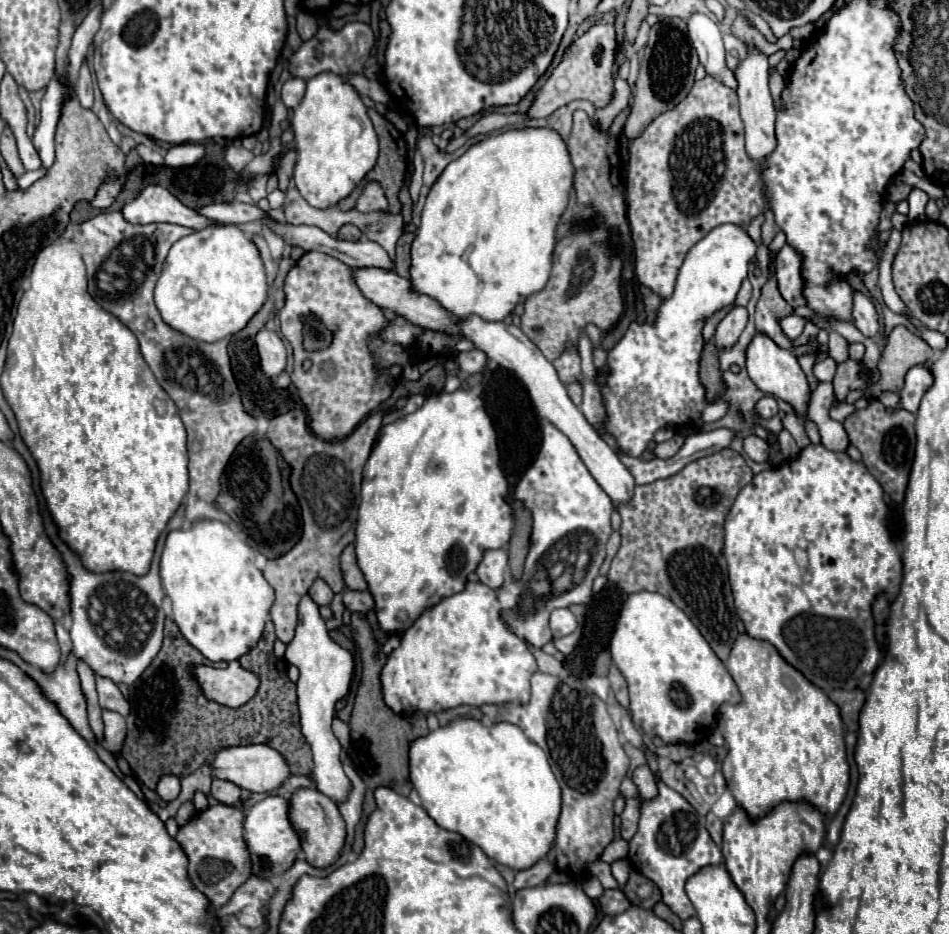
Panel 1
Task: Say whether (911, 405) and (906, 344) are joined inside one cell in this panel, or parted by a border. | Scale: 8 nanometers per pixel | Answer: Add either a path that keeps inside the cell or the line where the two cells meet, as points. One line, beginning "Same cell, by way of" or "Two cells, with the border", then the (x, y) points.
Two cells, with the border (900, 393), (902, 391), (902, 388), (904, 387), (905, 377), (907, 376), (909, 369), (911, 369), (911, 367), (914, 367), (915, 365), (928, 365)

